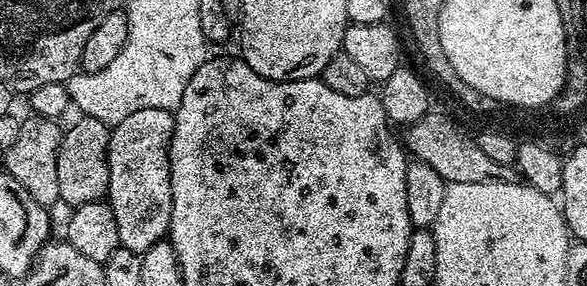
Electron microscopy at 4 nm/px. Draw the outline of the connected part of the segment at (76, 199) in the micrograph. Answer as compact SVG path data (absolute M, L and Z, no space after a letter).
M84 115L63 131L57 155L58 195L62 204L67 203L74 209L106 196L109 185L107 150L110 140L108 124Z

